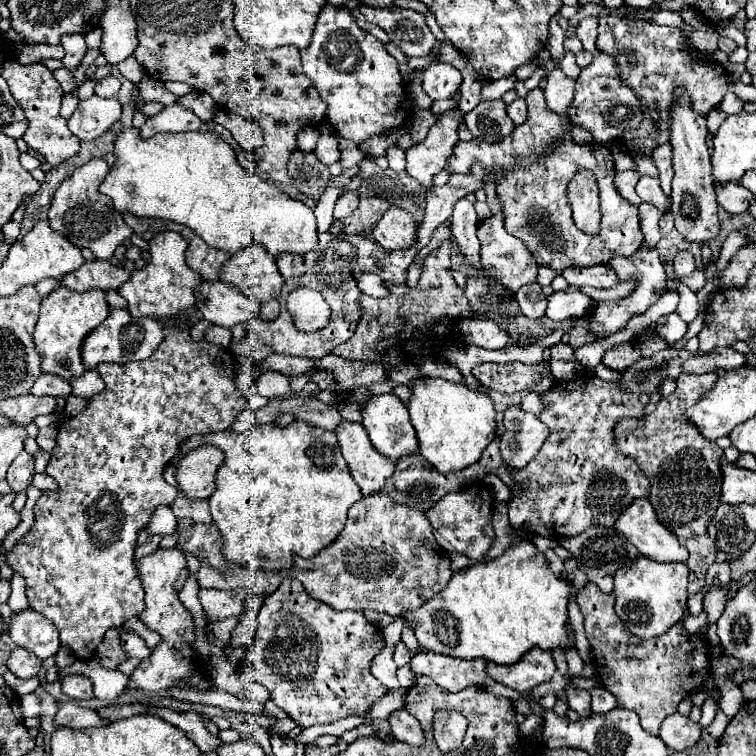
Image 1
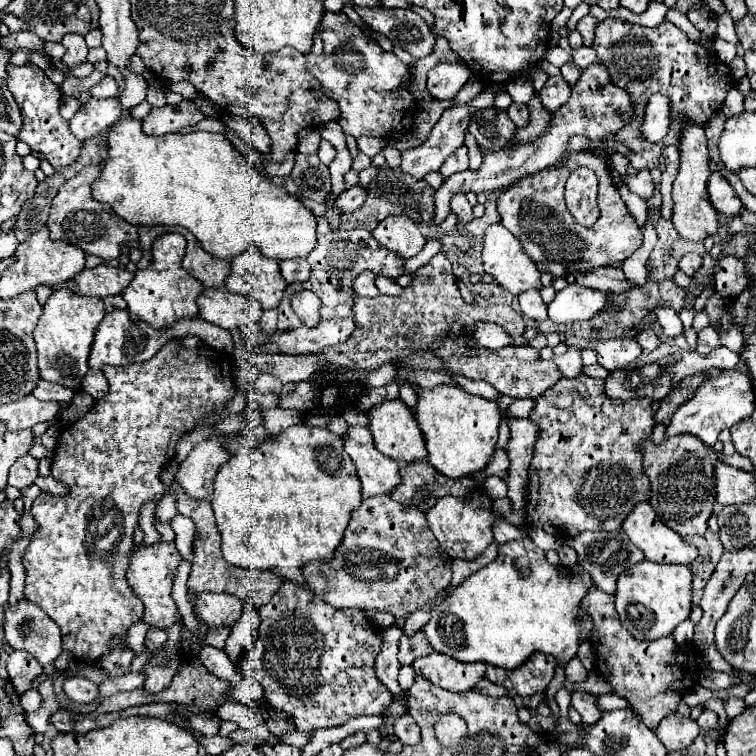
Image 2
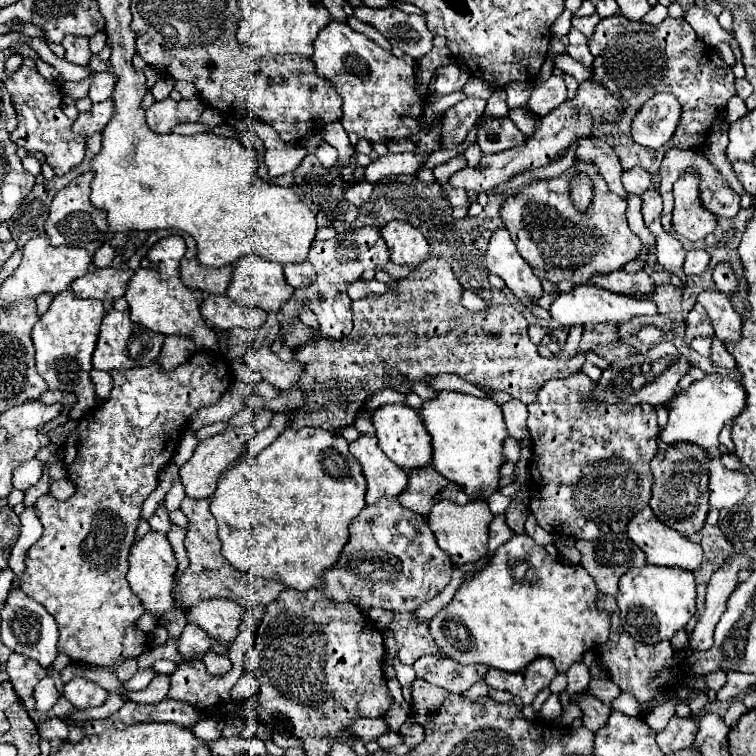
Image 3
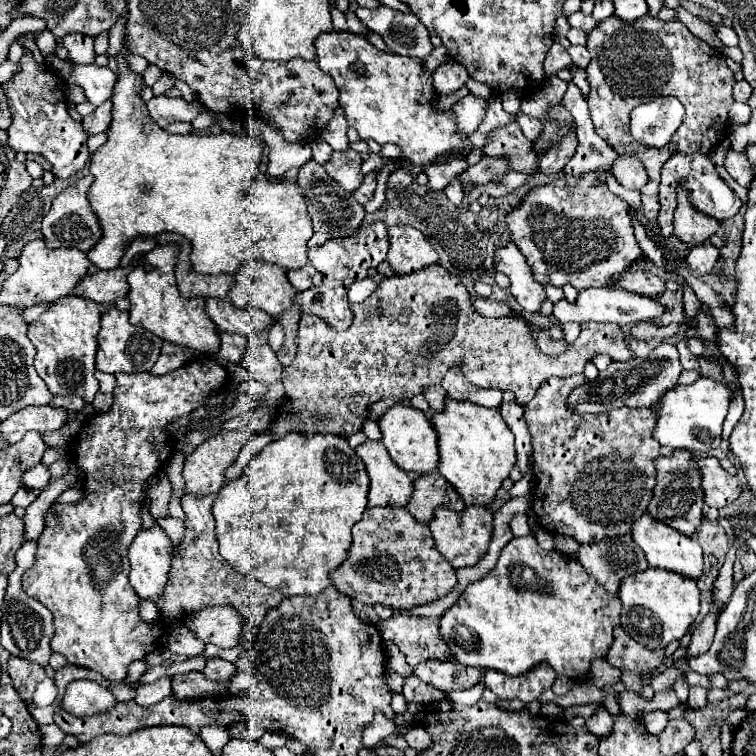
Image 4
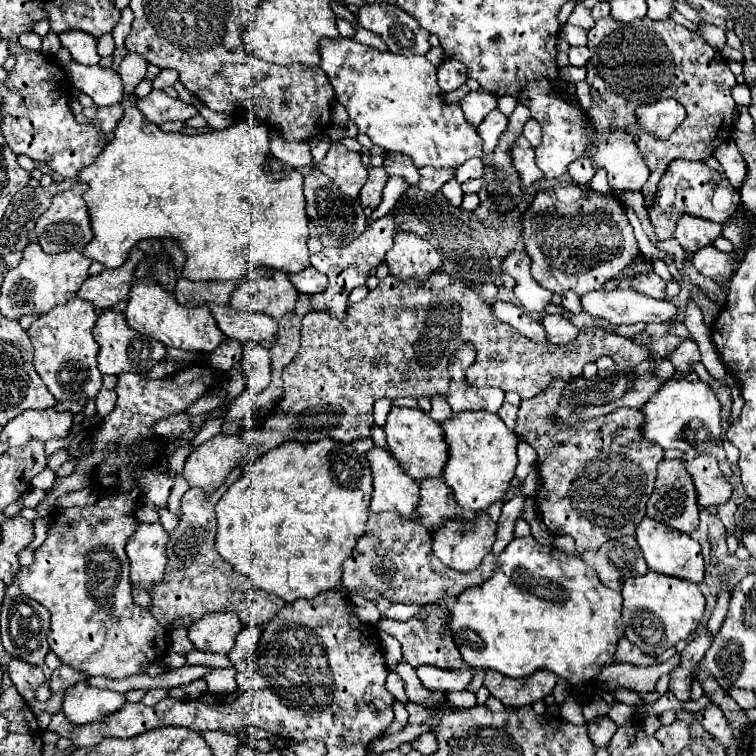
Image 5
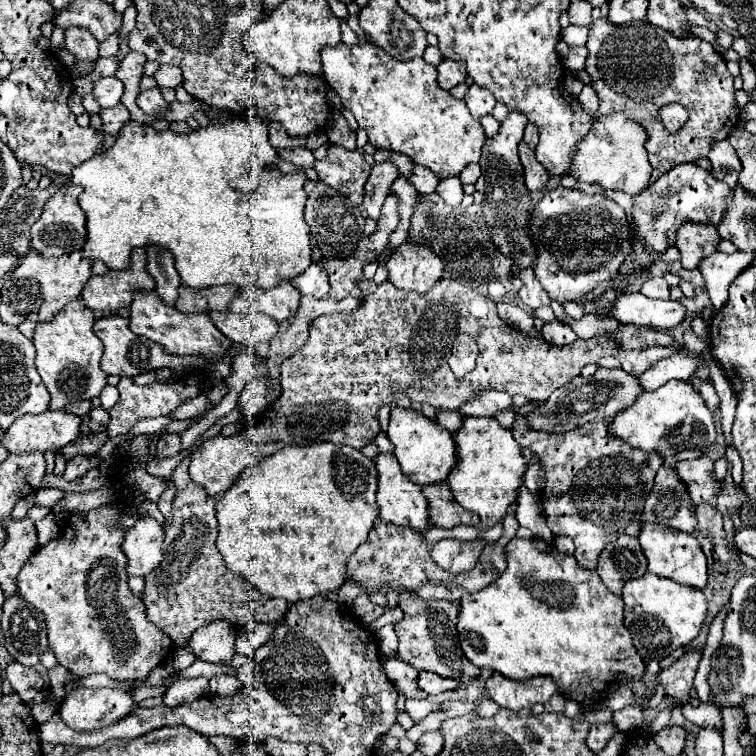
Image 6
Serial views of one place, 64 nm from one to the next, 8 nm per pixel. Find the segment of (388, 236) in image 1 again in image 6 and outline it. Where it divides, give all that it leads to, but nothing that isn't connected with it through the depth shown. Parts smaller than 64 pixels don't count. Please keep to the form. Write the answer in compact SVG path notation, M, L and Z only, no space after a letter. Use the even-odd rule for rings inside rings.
M404 242L386 262L388 282L396 288L426 294L444 274L442 260L428 248Z

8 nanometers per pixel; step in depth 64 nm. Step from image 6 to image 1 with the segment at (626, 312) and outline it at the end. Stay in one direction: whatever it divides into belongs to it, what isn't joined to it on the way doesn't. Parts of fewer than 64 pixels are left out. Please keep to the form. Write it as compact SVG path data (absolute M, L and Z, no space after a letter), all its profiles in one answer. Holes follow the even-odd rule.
M568 286L566 290L554 292L548 298L546 316L554 322L564 322L570 318L584 318L590 314L590 296L586 296L580 288Z

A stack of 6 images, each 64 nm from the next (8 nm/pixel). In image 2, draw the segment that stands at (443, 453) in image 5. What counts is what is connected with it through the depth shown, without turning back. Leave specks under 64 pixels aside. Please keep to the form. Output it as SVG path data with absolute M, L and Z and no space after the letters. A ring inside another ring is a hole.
M386 400L374 406L368 412L368 420L370 420L370 432L374 434L374 440L376 440L376 448L384 456L398 460L400 464L426 460L428 454L424 452L424 436L420 436L420 426L412 416L412 408L408 408L402 400Z

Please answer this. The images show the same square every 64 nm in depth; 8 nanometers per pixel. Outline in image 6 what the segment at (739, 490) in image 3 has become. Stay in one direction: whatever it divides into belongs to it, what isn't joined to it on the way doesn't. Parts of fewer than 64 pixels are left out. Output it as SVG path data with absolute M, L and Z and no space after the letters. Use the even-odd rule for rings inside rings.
M698 456L694 460L684 460L684 462L676 462L676 474L680 476L680 480L684 480L690 500L694 504L700 502L710 502L714 500L720 490L722 490L722 482L714 480L714 462L708 456Z

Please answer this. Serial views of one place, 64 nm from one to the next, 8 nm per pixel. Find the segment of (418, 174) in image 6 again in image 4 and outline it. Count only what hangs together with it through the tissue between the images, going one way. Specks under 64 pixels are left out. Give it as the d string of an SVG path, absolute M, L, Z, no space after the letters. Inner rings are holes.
M450 160L450 162L444 162L444 164L434 164L434 166L428 166L424 170L424 174L428 176L428 188L432 190L444 190L456 174L460 174L462 170L466 170L466 160Z

